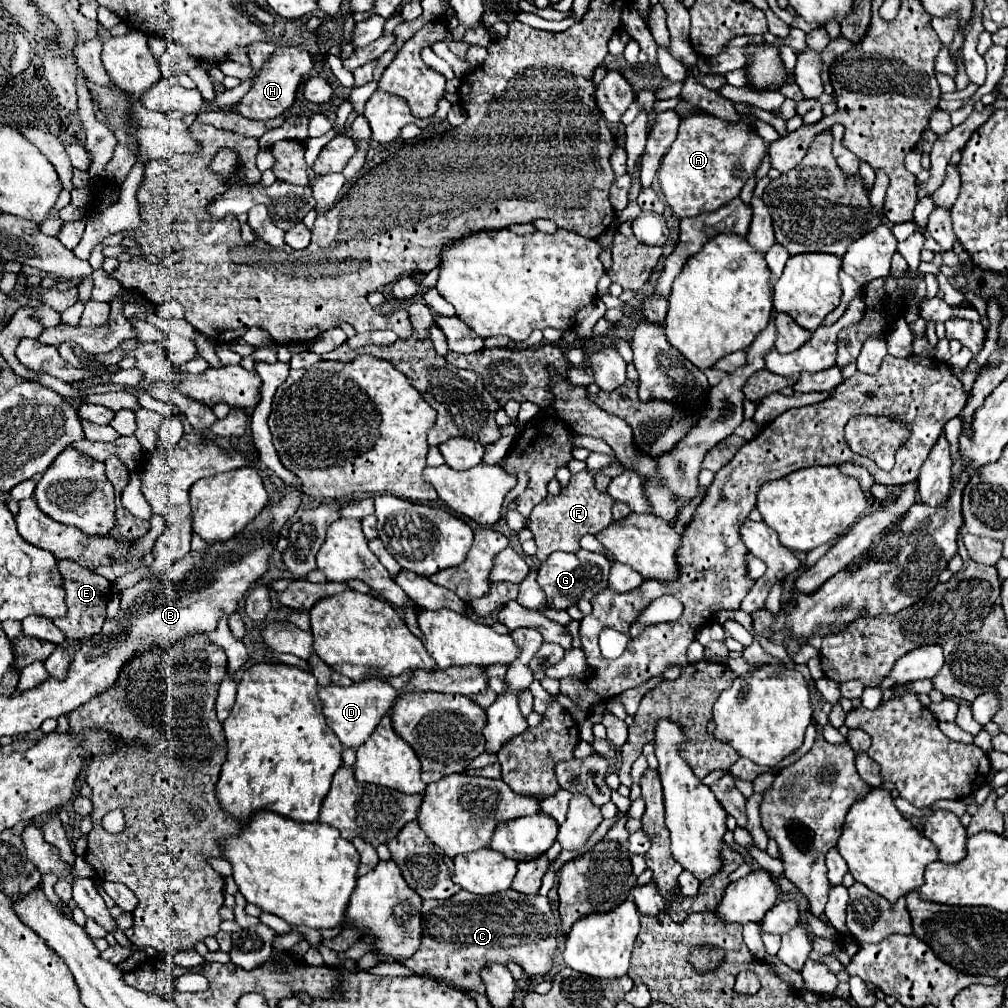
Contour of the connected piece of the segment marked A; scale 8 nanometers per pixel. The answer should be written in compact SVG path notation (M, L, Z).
M690 115L680 121L678 137L658 169L662 193L680 219L712 213L736 199L766 153L766 143L748 127L748 121L726 123L714 115Z

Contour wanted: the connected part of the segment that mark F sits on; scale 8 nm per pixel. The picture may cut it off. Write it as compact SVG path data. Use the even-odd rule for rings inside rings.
M588 471L572 475L570 485L564 487L560 495L548 495L530 513L528 529L532 531L534 541L538 545L536 557L540 561L546 561L546 557L554 551L572 551L572 553L578 551L580 539L584 535L596 535L612 523L612 511L610 511L612 505L614 499L608 493L600 493L594 487L594 477Z

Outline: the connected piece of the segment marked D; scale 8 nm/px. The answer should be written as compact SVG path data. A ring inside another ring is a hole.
M372 675L368 681L362 681L350 687L338 687L338 685L318 687L318 697L324 703L326 723L334 731L334 735L340 739L342 747L358 749L358 745L362 745L374 733L378 721L390 713L394 699L398 697L398 691L390 687L386 679Z

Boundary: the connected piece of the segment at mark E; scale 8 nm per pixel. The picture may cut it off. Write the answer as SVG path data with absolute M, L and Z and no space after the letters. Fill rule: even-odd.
M62 559L58 561L58 569L60 575L64 579L64 589L66 589L66 605L68 605L68 613L64 617L56 617L54 625L68 637L68 639L90 639L94 633L98 633L98 629L102 627L104 619L106 619L106 605L108 599L112 595L112 587L110 581L106 581L104 577L100 577L96 571L92 569L84 569L78 563L70 561L70 559Z

